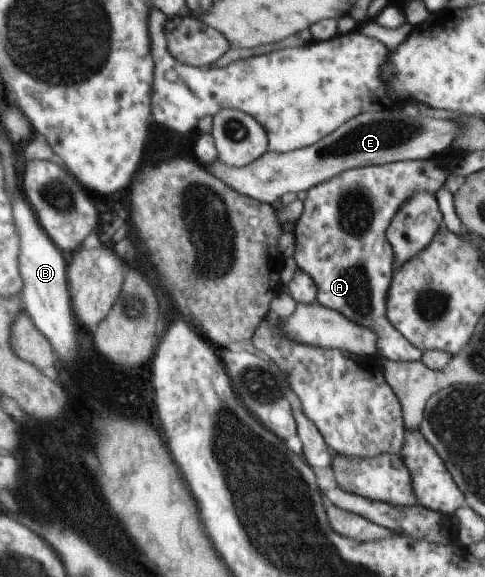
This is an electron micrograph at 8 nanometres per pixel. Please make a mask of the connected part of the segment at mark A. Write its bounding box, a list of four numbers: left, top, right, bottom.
[292,157,449,362]

